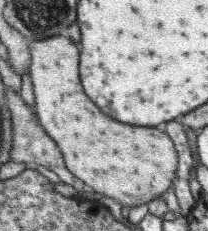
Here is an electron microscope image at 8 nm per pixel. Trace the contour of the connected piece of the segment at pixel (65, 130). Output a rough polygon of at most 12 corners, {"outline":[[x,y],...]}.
{"outline":[[28,41],[40,127],[93,197],[164,195],[166,133],[122,125],[82,93],[78,49]]}

